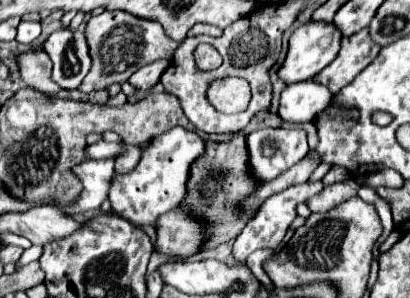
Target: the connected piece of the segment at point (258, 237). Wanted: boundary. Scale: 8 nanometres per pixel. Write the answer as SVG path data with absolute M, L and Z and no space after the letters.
M317 180L317 182L305 182L305 184L295 184L279 194L273 194L269 196L263 206L257 210L255 218L241 230L241 234L235 238L235 244L233 244L233 256L239 258L239 260L245 260L253 250L259 250L259 248L271 248L271 250L277 250L283 242L283 236L289 228L289 224L295 220L295 208L299 202L305 202L307 198L319 194L321 190L325 188L323 180Z

